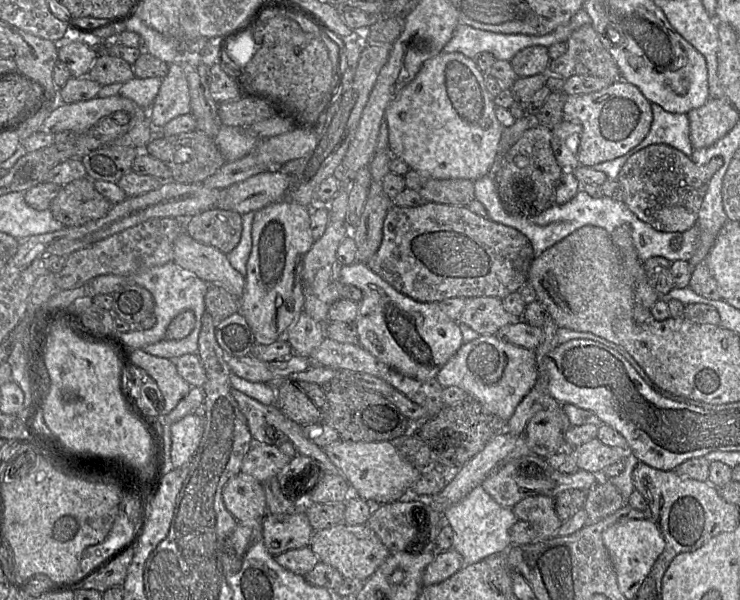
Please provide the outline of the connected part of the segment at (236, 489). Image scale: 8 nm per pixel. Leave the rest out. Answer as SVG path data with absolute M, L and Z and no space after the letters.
M242 472L227 481L222 489L222 498L226 509L239 523L262 520L267 514L261 483Z

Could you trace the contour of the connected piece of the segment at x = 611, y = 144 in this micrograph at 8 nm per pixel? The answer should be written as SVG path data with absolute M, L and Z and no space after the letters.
M624 80L596 92L566 96L562 120L579 120L582 126L576 154L579 165L592 167L614 160L640 144L653 121L650 104L636 86Z

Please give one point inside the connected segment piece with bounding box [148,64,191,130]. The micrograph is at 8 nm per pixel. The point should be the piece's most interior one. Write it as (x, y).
(173, 100)

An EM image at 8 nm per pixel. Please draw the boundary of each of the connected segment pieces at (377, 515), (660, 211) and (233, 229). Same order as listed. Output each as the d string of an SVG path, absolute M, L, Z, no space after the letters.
M404 497L401 500L374 505L366 525L377 535L390 552L420 552L430 542L430 522L422 515L413 514L428 502Z
M651 144L633 154L619 172L623 202L641 221L658 231L684 232L696 224L709 181L722 163L722 158L715 157L708 165L698 166L667 144Z
M212 208L184 221L184 231L194 240L212 246L224 254L239 243L242 216L232 210Z

